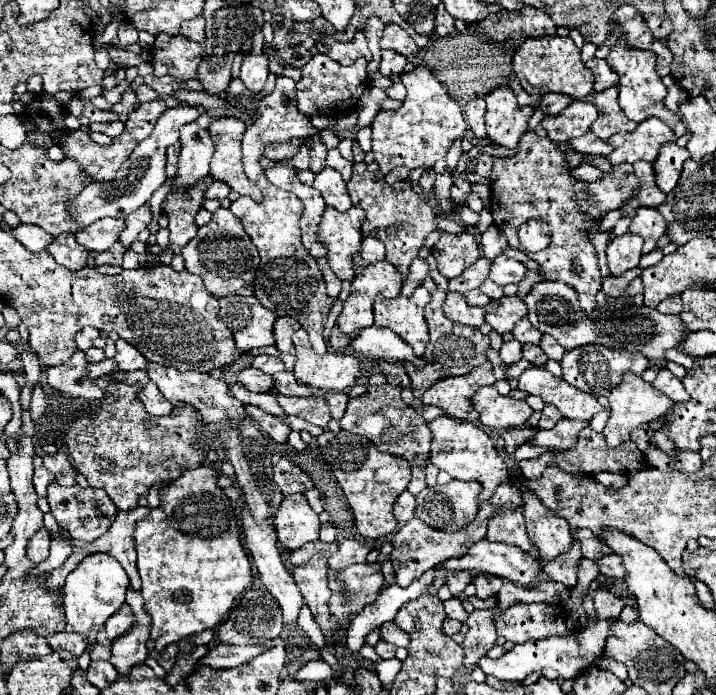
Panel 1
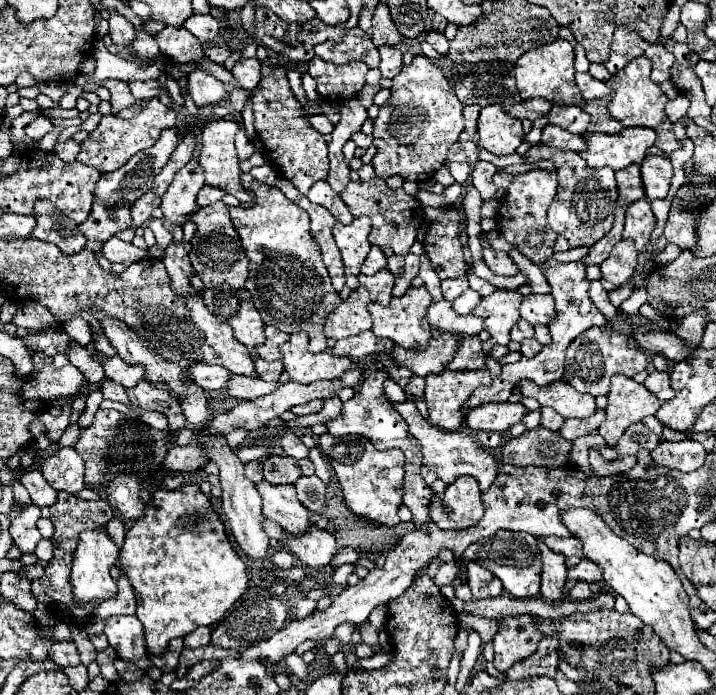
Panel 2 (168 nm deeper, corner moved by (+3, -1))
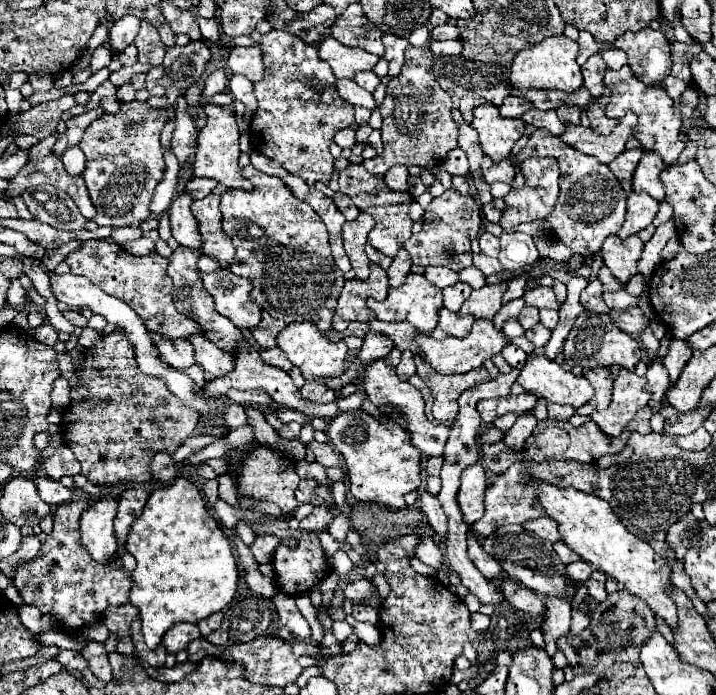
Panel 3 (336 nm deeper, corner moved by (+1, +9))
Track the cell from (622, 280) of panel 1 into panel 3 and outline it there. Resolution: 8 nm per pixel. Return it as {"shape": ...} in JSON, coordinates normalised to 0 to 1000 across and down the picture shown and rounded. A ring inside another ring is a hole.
{"shape":[[[832,400],[832,403],[827,403],[821,412],[818,412],[818,417],[813,420],[813,435],[816,435],[816,440],[821,440],[821,446],[827,446],[827,449],[835,449],[835,452],[849,452],[852,449],[852,443],[846,440],[846,435],[841,432],[841,406]]]}

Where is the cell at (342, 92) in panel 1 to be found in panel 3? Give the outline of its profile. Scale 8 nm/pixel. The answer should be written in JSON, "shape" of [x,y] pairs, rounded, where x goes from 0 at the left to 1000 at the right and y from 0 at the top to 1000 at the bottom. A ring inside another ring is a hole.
{"shape":[[[458,52],[447,60],[444,66],[444,78],[453,89],[461,92],[464,104],[469,112],[494,112],[500,104],[508,101],[520,101],[528,89],[525,78],[514,78],[511,72],[497,72],[497,69],[486,69],[475,60],[469,60],[469,55]]]}

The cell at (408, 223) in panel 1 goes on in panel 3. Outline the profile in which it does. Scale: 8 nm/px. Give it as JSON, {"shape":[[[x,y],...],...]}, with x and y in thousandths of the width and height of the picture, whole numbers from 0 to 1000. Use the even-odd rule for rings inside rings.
{"shape":[[[489,236],[475,247],[475,276],[486,279],[503,305],[517,308],[525,317],[525,325],[514,337],[514,348],[534,365],[550,371],[556,360],[564,354],[564,348],[575,340],[575,317],[570,308],[575,279],[545,273],[534,253],[517,250],[506,236]]]}

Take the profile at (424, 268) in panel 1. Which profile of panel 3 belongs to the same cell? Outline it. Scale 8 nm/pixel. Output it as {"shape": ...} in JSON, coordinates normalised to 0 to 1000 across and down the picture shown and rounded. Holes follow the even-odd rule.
{"shape":[[[561,357],[556,363],[556,368],[547,374],[545,386],[542,386],[542,403],[545,403],[547,414],[556,414],[556,412],[561,412],[567,406],[567,397],[573,394],[573,383],[575,383],[573,365]]]}

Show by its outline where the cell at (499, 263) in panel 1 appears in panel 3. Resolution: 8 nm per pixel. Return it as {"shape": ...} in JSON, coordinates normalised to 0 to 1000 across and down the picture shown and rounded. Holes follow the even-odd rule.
{"shape":[[[676,334],[676,337],[668,342],[668,348],[670,348],[670,360],[673,360],[673,365],[687,368],[687,371],[696,368],[696,363],[698,363],[698,342],[693,342],[693,340]]]}

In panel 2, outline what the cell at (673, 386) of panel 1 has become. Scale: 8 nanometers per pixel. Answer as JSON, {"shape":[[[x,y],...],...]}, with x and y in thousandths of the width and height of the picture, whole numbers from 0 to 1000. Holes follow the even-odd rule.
{"shape":[[[913,532],[902,547],[899,547],[899,555],[922,576],[922,578],[933,578],[941,573],[941,561],[936,555],[936,541],[933,535],[919,535]]]}

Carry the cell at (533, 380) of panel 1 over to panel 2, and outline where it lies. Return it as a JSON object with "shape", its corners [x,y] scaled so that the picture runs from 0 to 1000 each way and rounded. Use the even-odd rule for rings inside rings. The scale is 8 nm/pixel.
{"shape":[[[726,547],[721,555],[729,570],[749,573],[754,584],[768,584],[788,601],[821,601],[832,593],[830,570],[810,567],[785,547],[771,550],[765,555],[749,555],[743,547]]]}

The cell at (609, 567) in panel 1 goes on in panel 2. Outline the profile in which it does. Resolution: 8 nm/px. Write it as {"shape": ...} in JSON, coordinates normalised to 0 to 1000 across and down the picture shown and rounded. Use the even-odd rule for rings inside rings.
{"shape":[[[816,803],[807,814],[802,814],[802,817],[793,820],[791,846],[796,849],[796,846],[802,846],[802,840],[807,840],[807,837],[821,837],[821,840],[827,840],[827,837],[841,837],[838,817],[832,817],[830,809],[824,809],[824,806]]]}

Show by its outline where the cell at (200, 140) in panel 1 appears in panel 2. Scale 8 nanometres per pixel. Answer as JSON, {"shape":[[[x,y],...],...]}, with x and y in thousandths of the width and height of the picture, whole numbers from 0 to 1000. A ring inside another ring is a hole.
{"shape":[[[265,230],[240,259],[235,276],[226,285],[226,308],[246,325],[257,325],[265,317],[265,308],[277,302],[274,279],[285,268],[285,247],[277,230]]]}

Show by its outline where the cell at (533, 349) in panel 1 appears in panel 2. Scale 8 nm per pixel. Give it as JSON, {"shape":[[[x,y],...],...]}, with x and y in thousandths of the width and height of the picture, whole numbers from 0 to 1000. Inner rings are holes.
{"shape":[[[749,486],[729,489],[726,495],[729,495],[729,512],[735,512],[735,515],[743,515],[743,512],[749,512],[757,504],[757,495]]]}

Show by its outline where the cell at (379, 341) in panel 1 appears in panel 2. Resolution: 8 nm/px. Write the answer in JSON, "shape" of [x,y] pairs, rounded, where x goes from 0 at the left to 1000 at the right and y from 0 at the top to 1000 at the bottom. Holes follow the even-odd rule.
{"shape":[[[615,481],[615,483],[606,483],[592,504],[587,501],[567,504],[561,498],[550,498],[550,506],[545,509],[545,515],[556,527],[567,527],[584,541],[595,541],[601,535],[617,538],[623,527],[631,521],[640,501],[642,501],[640,481]]]}

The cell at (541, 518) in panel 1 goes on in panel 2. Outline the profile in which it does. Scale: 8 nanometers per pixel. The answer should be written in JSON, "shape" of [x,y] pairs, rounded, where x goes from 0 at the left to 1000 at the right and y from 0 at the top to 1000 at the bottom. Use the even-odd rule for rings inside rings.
{"shape":[[[751,780],[757,794],[757,849],[754,858],[763,866],[785,866],[791,858],[791,812],[788,800],[771,794],[763,783]]]}

